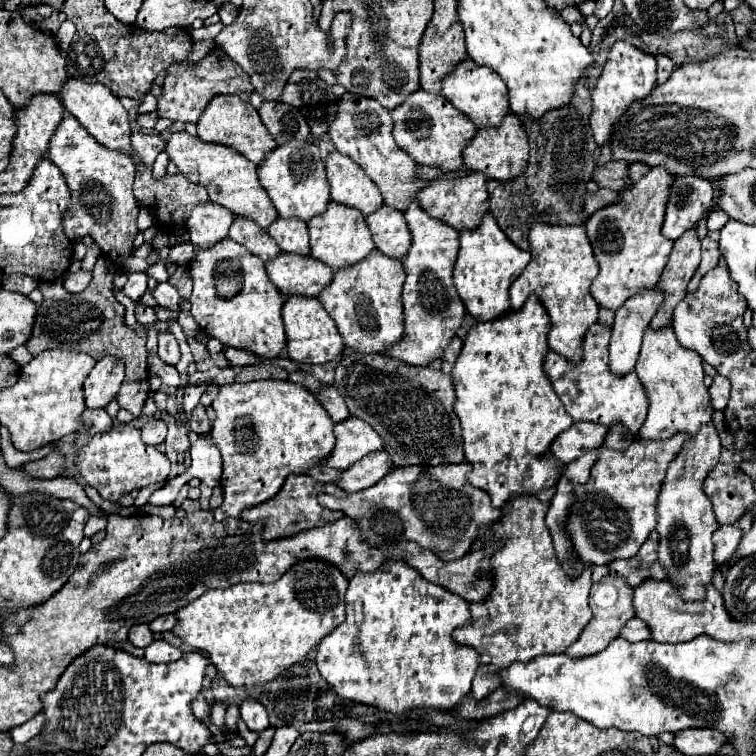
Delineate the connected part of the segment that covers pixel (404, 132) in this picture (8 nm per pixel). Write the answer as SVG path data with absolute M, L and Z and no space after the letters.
M426 90L414 92L402 108L396 108L392 114L394 120L394 140L396 144L408 152L418 164L434 166L442 172L456 172L464 168L462 150L476 136L476 126L462 116L442 94L430 94Z

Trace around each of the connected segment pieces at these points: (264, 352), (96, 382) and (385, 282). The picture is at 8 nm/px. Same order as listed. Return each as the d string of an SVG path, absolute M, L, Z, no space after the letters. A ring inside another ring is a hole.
M226 238L214 244L214 248L208 248L206 252L194 250L194 258L190 260L188 270L194 280L190 312L204 332L222 340L222 344L226 346L248 350L260 358L272 360L282 352L282 348L286 346L286 334L282 322L284 296L268 280L262 260L246 252L246 248L242 248L240 244ZM218 278L240 280L238 294L232 298L220 298L216 290Z
M104 356L92 368L84 382L84 400L88 408L104 408L124 380L124 364L116 356Z
M372 252L362 264L334 274L330 286L322 290L318 300L336 322L348 348L366 354L382 354L386 348L404 338L402 284L406 272L400 260L390 260L382 252Z

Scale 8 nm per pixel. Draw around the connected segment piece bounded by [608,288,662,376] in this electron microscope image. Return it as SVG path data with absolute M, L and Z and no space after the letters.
M652 288L650 292L642 292L642 296L632 296L630 300L626 300L626 304L622 308L618 308L616 312L616 320L612 326L612 338L610 338L610 372L614 376L626 376L630 372L634 372L636 368L636 360L640 354L640 344L642 344L642 336L646 332L646 328L650 326L650 320L654 318L654 314L658 312L662 304L662 292L658 292L658 288Z

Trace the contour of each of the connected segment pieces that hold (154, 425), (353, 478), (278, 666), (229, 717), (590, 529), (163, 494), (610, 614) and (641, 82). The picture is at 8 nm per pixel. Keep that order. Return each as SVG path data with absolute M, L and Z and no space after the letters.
M148 420L142 426L142 440L144 440L144 444L158 446L158 444L164 442L164 438L166 438L166 424L164 424L164 420Z
M386 450L374 452L370 456L364 456L362 462L348 468L344 476L338 480L338 486L344 488L346 492L360 492L382 480L392 468L394 464Z
M306 560L292 566L280 580L272 584L246 582L236 584L226 590L204 592L198 600L186 604L176 612L178 624L174 634L182 638L188 646L204 650L210 656L212 666L224 676L224 680L234 686L258 686L272 682L286 668L298 664L324 636L328 636L344 620L344 594L348 580L334 566L322 560Z
M228 706L228 710L226 710L226 726L234 734L238 734L238 718L240 718L238 706Z
M686 434L674 436L664 442L642 442L634 440L626 452L610 452L608 448L600 448L600 458L592 468L590 480L576 488L576 504L568 518L568 530L572 534L574 546L580 554L580 560L586 564L610 564L618 558L632 558L638 554L640 546L648 538L648 534L656 528L656 500L668 470L668 464L678 456L684 442L688 440Z
M186 474L166 480L166 484L164 484L160 490L152 492L148 504L152 504L152 506L168 506L168 504L172 504L172 502L176 500L180 488L182 488L184 484L188 484L188 482L190 482L190 478L188 478Z
M604 576L600 582L592 584L592 592L590 592L590 608L594 612L590 624L584 628L582 636L566 650L568 656L574 658L582 658L582 656L590 656L590 654L598 654L602 652L614 638L620 636L620 630L624 628L624 624L636 616L634 606L632 606L632 592L634 588L626 582L626 578L622 576Z
M616 42L614 48L608 54L606 66L602 70L602 76L598 78L598 84L592 92L592 116L590 116L590 128L594 134L594 140L598 146L610 144L610 136L622 114L628 110L628 106L636 100L644 100L650 96L652 88L656 86L656 58L650 54L644 54L642 50L634 48L630 42Z

